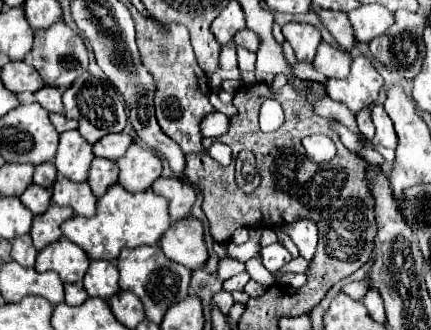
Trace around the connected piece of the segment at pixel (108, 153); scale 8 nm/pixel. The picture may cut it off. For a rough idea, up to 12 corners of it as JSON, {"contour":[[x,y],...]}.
{"contour":[[114,133],[96,141],[96,157],[116,161],[132,145],[130,135]]}

